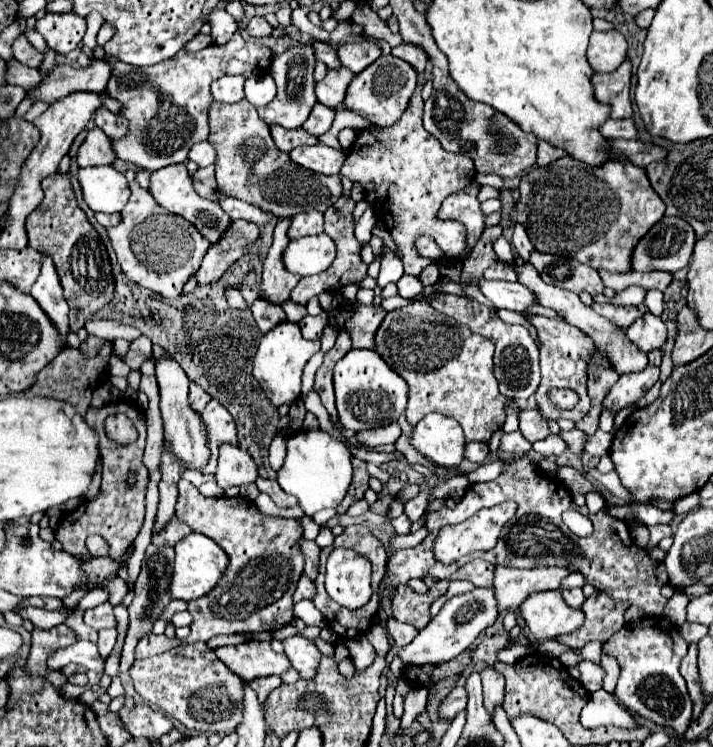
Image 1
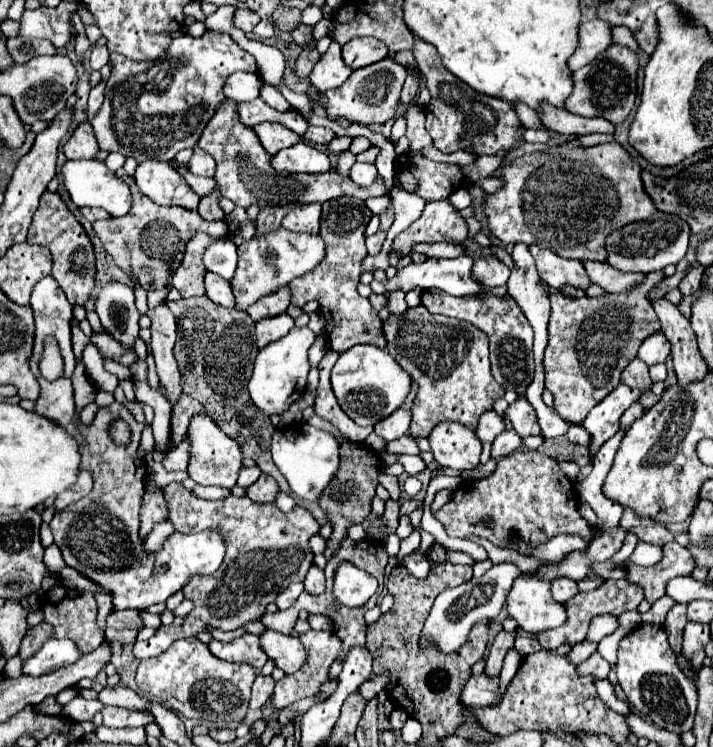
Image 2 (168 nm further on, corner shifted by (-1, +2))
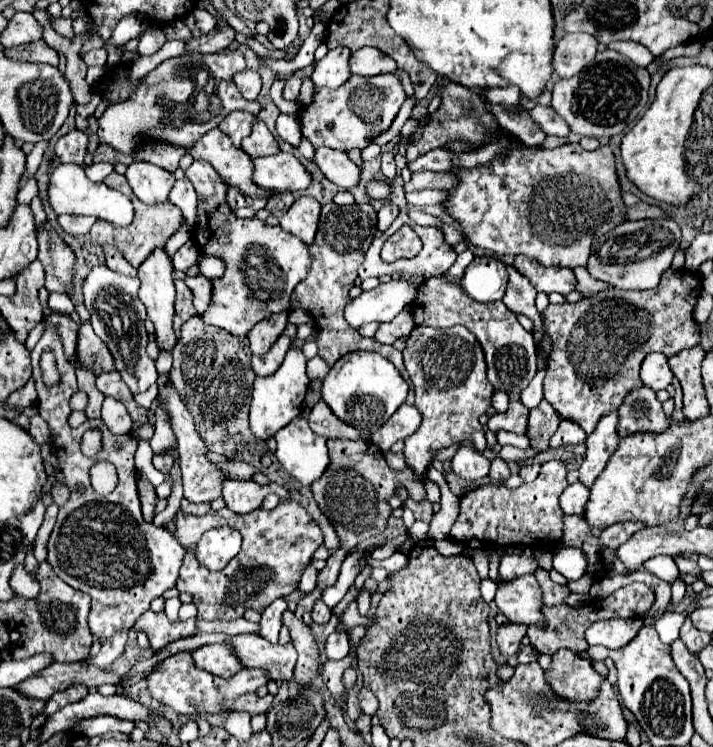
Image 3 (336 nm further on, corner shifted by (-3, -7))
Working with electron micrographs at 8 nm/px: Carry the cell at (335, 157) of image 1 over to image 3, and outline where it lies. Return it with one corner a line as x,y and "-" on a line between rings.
278,152
272,156
252,158
252,162
254,162
252,182
272,192
282,194
282,192
306,190
312,182
312,176
292,154

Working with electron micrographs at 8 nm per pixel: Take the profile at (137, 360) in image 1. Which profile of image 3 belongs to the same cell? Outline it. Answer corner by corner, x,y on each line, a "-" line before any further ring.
80,322
80,328
78,328
76,364
94,372
96,376
114,370
114,360
106,348
106,344
102,344
102,340
98,340
98,336
94,334
94,330
90,328
88,322

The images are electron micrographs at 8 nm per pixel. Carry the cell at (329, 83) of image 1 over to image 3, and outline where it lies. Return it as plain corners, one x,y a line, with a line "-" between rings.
340,46
330,50
322,60
316,62
314,72
312,72
312,82
316,86
326,86
326,88
338,88
350,78
350,68
348,68
348,58
350,50

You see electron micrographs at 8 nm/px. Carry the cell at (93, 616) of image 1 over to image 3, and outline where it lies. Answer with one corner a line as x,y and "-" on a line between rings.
144,612
136,624
134,630
144,630
150,638
150,644
154,646
154,650
166,646
170,640
178,640
178,638
186,638
192,634
194,624
192,620
188,622
170,622
166,612

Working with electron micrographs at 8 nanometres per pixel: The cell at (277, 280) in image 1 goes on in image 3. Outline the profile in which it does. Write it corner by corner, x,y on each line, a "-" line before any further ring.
280,312
278,316
270,316
270,318
258,322
248,334
250,352
254,356
266,354
272,348
272,344
278,340
278,336
284,332
286,324
288,324
288,314
286,312

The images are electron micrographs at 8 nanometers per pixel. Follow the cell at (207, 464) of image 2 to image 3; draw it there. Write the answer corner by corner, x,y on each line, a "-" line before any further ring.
164,384
162,388
158,388
158,398
156,402
160,406
166,408
168,418
170,418
170,426
172,432
176,436
178,442
178,452
180,452
180,468
182,468
182,482
184,482
184,498
190,502
212,502
222,494
222,484
226,480
222,480
222,476
218,476
218,472
214,472
214,468
210,468
210,460
208,460
208,448
202,444
202,438
198,436
198,432
194,432
194,422
190,412
186,412
186,406
182,404
176,388
172,384

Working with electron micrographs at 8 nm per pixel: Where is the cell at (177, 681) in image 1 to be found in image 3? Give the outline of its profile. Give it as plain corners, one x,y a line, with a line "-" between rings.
180,652
174,654
162,662
158,662
160,670
156,670
154,674
148,676
148,690
152,692
152,696
166,704
172,706
178,714
218,714
218,712
228,712
228,708
232,706
232,702
246,694
246,692
256,692
258,686
268,684
268,676
266,672
262,672
260,668
242,668
238,674
234,674
232,678
218,678
218,676
210,676
208,672
202,672
198,668
194,668
194,664
190,664
190,652

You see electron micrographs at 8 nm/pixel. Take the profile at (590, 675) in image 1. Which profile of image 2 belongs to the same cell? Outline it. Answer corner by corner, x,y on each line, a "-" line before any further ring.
594,677
594,683
596,683
596,691
598,691
600,699
602,699
610,709
618,711
620,715
628,715
628,713
630,713
628,705
626,705
624,701
620,701
620,699
618,699
618,695
616,695
616,691
614,691
614,687
612,687
612,683
610,683
608,679

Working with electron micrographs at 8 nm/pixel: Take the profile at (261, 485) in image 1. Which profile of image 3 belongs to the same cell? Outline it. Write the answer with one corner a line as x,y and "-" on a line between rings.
227,480
222,486
222,498
226,508
237,514
247,514
260,508
263,499
270,493
278,494
280,498
289,498
289,492
277,483
258,485
253,480

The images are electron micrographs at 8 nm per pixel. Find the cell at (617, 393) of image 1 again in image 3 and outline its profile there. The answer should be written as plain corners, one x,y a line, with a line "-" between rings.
616,412
604,416
598,422
596,430
588,436
588,442
586,442
588,450
586,450
584,460
580,464
580,470
578,470
580,472
578,480
586,488
590,488
594,484
596,476
602,472
602,468
606,466
606,462
612,456
612,452
618,448
620,438
616,434
616,420
618,420

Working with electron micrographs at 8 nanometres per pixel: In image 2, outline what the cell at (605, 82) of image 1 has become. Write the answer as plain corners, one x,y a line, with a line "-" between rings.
612,45
608,51
604,51
604,55
600,55
600,59
596,59
596,63
574,71
574,93
568,97
566,109
580,117
604,117
612,123
622,123
634,107
636,69
636,53
628,47

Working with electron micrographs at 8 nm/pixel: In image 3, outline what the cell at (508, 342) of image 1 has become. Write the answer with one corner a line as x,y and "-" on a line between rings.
434,276
420,284
416,302
412,312
420,312
420,326
432,328
450,328
456,324
466,326
476,340
480,342
486,358
486,378
496,390
504,390
508,394
522,392
536,374
536,342
530,332
526,332
516,314
510,312
504,302
476,302
462,292
460,284
448,282
444,276

